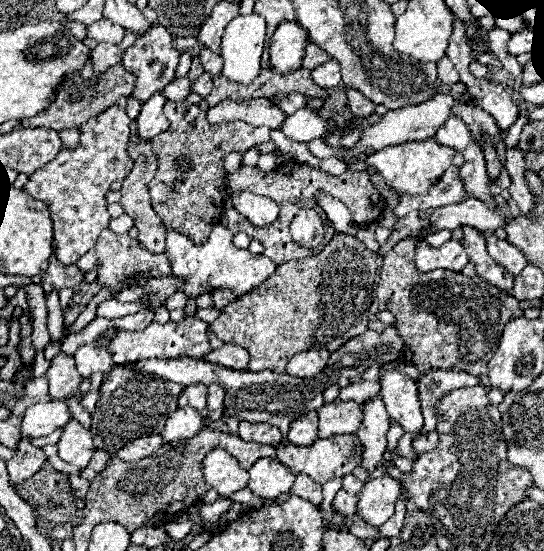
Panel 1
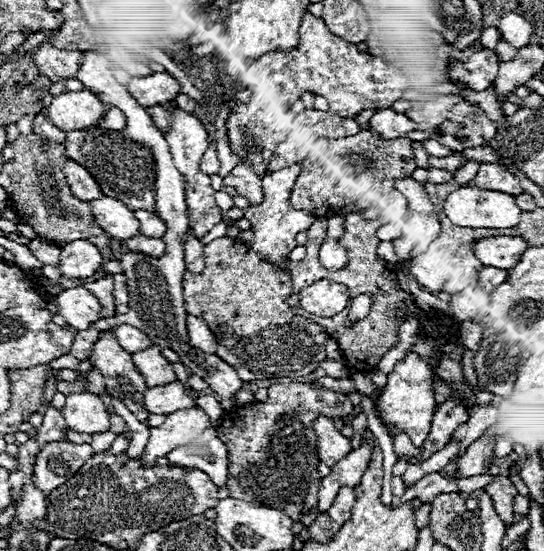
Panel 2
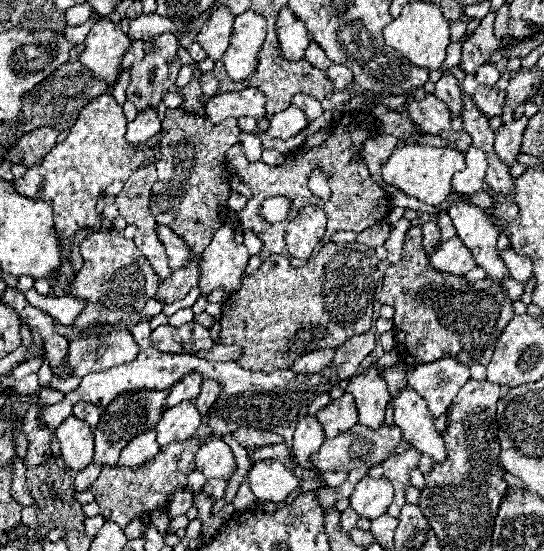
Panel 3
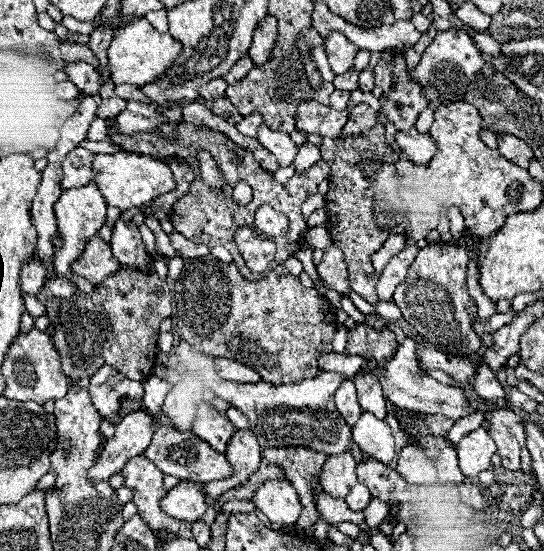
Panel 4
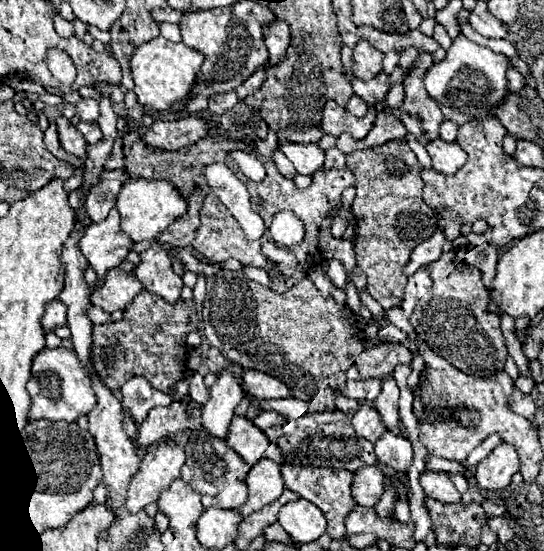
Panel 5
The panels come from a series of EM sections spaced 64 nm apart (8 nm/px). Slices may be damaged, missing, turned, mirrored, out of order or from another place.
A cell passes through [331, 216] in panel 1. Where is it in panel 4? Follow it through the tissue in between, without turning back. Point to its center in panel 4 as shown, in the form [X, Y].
[242, 194]

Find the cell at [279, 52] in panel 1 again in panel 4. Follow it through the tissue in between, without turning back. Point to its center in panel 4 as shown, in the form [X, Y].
[263, 38]

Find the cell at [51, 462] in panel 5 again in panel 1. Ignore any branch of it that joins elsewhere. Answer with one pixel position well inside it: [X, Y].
[543, 427]

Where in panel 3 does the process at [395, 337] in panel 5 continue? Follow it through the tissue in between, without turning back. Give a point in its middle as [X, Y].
[154, 307]

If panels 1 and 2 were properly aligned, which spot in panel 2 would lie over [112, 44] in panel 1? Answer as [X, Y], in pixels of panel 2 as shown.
[471, 78]

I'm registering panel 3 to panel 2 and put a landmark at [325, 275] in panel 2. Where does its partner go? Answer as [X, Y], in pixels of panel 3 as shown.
[285, 222]

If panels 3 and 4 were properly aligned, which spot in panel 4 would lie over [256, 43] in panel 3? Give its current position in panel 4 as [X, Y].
[297, 59]

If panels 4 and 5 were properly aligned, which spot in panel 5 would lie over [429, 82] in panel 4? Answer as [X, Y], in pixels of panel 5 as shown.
[450, 92]

